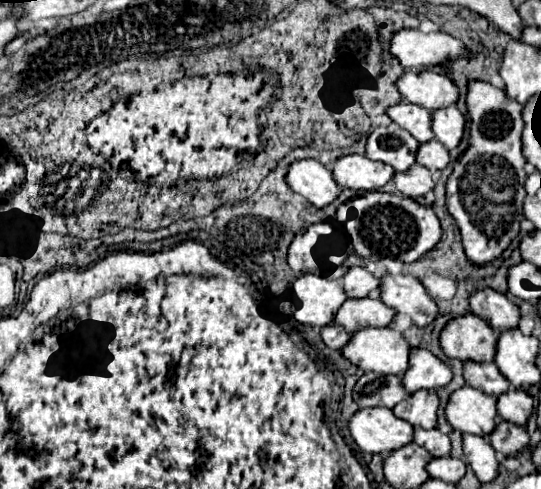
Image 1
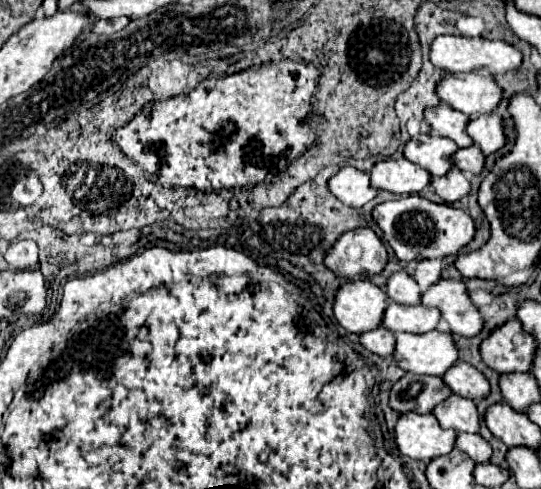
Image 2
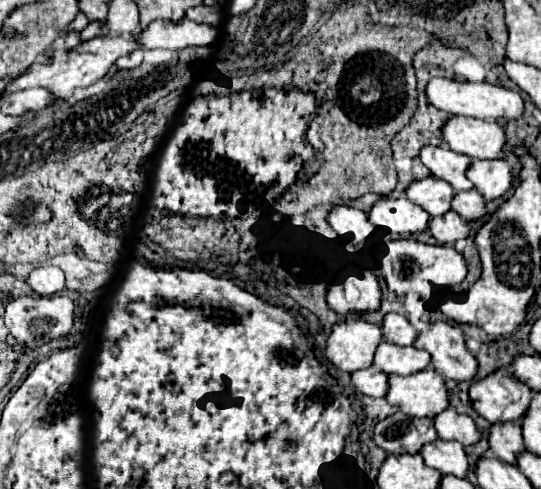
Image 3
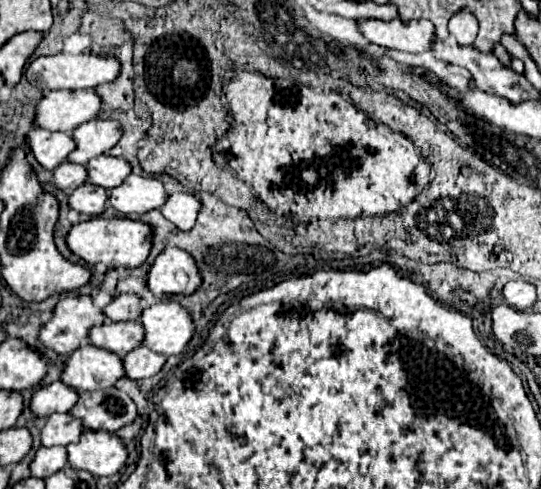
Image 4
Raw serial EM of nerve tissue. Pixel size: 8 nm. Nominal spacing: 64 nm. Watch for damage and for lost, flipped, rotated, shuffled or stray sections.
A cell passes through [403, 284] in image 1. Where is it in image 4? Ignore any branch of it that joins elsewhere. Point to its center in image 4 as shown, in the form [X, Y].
[72, 317]

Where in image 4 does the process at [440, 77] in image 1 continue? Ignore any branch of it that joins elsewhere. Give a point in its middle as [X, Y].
[61, 111]

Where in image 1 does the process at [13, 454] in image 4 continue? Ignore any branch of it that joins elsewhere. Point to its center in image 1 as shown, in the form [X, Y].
[469, 412]

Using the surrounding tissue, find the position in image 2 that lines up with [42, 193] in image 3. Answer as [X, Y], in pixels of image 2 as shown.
[25, 168]

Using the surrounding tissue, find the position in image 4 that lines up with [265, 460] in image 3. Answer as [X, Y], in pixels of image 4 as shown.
[238, 452]

